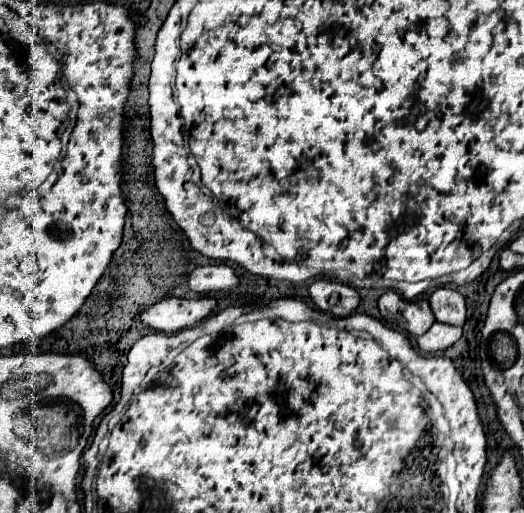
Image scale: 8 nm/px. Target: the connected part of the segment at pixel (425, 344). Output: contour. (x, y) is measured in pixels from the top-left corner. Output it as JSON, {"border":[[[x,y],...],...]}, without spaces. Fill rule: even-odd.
{"border":[[[435,323],[425,335],[417,337],[417,347],[423,353],[437,353],[451,347],[461,337],[461,327]]]}

